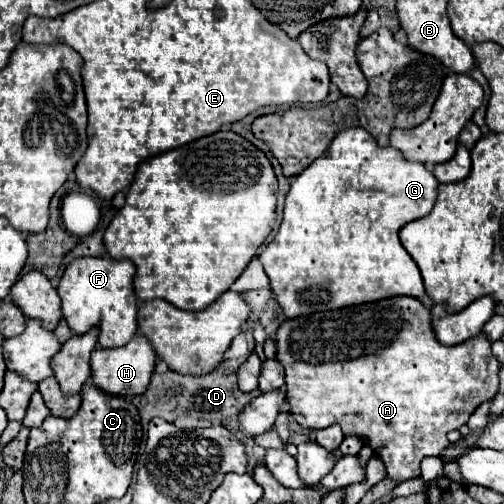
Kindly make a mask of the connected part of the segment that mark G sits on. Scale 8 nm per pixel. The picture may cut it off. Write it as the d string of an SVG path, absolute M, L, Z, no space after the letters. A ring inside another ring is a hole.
M364 128L342 130L332 140L330 148L294 178L286 196L280 230L258 256L284 314L294 318L392 296L424 298L420 270L400 244L398 232L414 218L426 216L436 202L436 194L438 180L422 162L406 160L394 146L378 146Z

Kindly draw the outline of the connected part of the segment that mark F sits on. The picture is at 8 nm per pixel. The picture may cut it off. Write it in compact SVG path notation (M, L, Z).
M76 258L68 264L58 294L62 298L62 312L74 334L84 334L92 326L100 328L100 346L112 348L126 344L138 332L138 298L134 292L136 268L130 260L112 258Z

